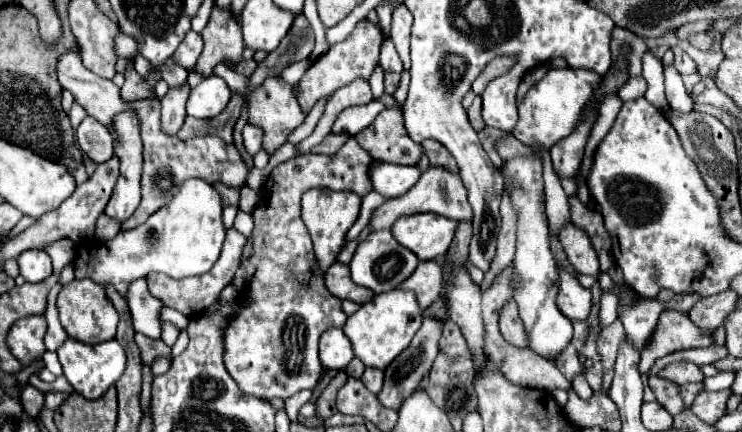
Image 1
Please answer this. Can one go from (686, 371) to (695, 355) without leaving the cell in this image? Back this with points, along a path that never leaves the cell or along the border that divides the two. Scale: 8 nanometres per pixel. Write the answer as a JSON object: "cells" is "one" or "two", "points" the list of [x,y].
{"cells":"two","points":[[658,376],[659,372],[663,370],[663,368],[666,368],[669,364],[672,363],[687,361],[694,362],[695,364],[698,364],[700,366]]}

